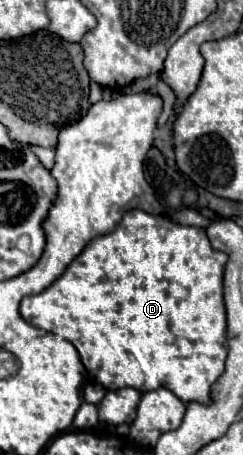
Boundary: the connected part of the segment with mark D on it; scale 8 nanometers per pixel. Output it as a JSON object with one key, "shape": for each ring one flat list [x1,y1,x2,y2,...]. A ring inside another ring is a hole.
{"shape":[[133,209,123,215,121,225,113,233,91,239,51,287,39,295,25,297,19,313,33,327,71,341,89,375,107,391,135,387,145,393,167,387,183,403,207,403,211,385,223,373,227,357,223,305,225,263,227,255,211,247,203,229,177,225,163,215]]}

